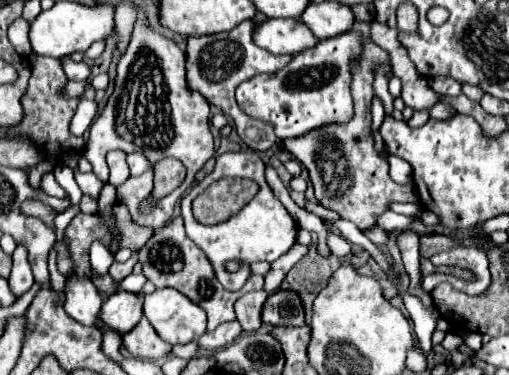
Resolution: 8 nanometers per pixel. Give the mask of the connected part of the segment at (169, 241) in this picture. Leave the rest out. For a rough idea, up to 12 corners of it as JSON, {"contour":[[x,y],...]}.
{"contour":[[173,218],[135,250],[157,288],[207,312],[207,332],[235,320],[233,304],[263,288],[251,274],[227,292]]}

